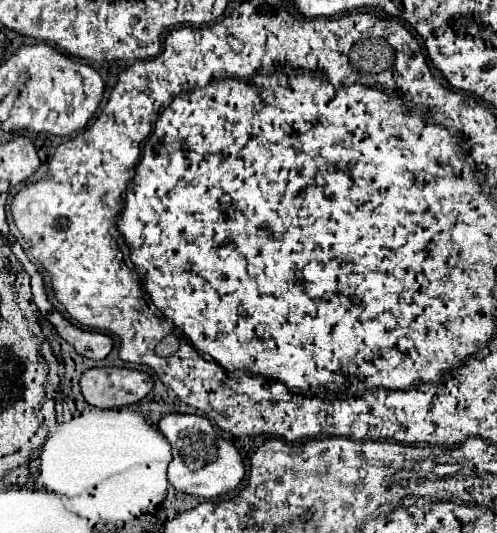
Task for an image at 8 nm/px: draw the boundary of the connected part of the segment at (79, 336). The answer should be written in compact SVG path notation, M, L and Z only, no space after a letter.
M16 253L16 255L18 255L18 261L26 267L26 271L32 277L32 297L34 297L34 303L38 305L42 317L54 325L58 335L64 341L68 341L76 349L76 353L80 353L88 359L94 359L94 361L104 359L112 351L112 345L114 345L112 337L106 333L100 333L100 331L84 331L84 329L72 325L66 317L62 317L62 313L56 311L56 307L48 301L44 279L42 279L38 267L24 253Z

